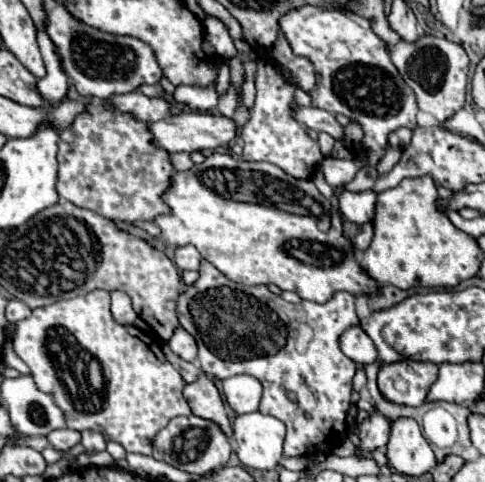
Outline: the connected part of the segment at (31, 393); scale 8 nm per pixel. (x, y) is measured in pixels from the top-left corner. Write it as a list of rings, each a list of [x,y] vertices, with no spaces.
[[[21,375],[17,379],[3,379],[1,393],[3,393],[5,407],[9,411],[11,425],[17,435],[21,435],[21,437],[47,437],[51,431],[67,427],[61,409],[53,403],[53,397],[39,391],[31,375]]]

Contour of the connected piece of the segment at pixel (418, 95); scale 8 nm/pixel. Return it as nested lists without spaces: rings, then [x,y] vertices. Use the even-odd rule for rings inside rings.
[[[421,35],[415,43],[399,41],[391,49],[391,59],[393,65],[399,69],[403,81],[409,85],[409,89],[413,89],[419,111],[425,111],[439,123],[443,123],[465,105],[469,59],[463,47],[459,47],[457,43],[433,35]]]

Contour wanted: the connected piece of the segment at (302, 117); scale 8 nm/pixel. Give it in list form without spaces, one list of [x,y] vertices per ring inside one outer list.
[[[297,107],[297,109],[293,111],[293,117],[295,117],[297,121],[301,121],[303,125],[307,125],[309,129],[329,133],[329,135],[331,135],[333,139],[337,139],[337,141],[345,137],[343,125],[339,125],[339,121],[337,121],[331,113],[327,113],[327,111],[323,111],[323,109]]]

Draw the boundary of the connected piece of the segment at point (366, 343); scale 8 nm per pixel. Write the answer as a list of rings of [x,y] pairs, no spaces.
[[[359,325],[349,327],[341,335],[341,351],[359,365],[369,365],[369,363],[377,361],[377,349],[375,349],[373,341]]]

